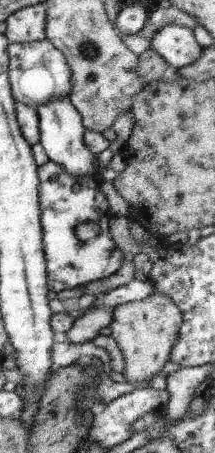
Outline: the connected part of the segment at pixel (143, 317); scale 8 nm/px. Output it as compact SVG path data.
M157 290L141 300L121 303L111 310L108 327L124 360L121 374L126 382L148 381L153 374L160 372L161 366L168 361L181 321L177 305Z

